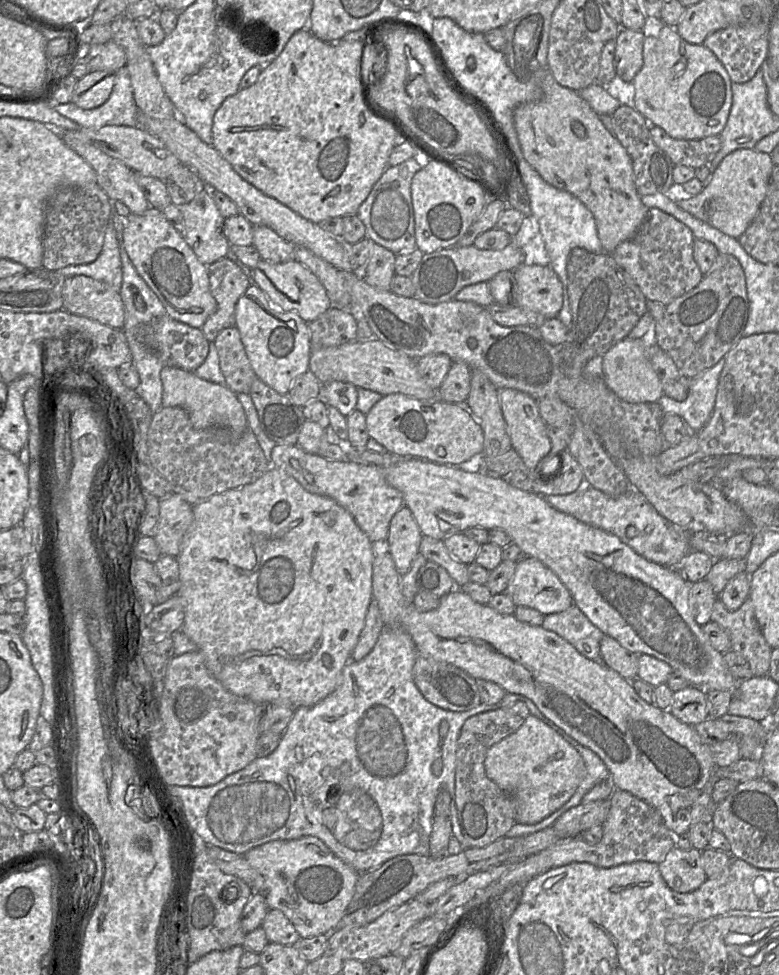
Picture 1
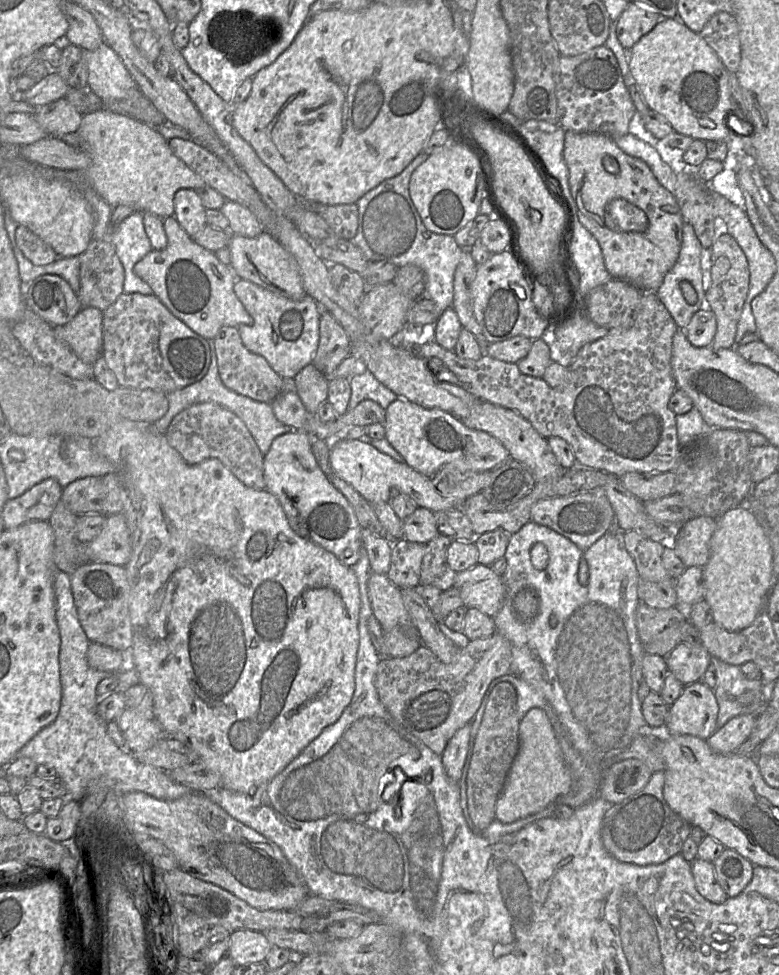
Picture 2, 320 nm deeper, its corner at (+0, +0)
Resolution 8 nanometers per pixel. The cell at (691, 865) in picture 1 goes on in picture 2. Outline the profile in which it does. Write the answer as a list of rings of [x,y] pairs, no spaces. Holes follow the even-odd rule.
[[[696,858],[691,862],[691,872],[698,893],[712,903],[723,903],[728,896],[718,883],[714,865],[710,861]]]

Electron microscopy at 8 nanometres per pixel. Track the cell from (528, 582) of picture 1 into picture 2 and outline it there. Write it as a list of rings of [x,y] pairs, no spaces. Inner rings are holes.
[[[476,564],[458,572],[453,587],[459,590],[463,607],[476,608],[490,617],[498,613],[506,597],[503,577],[490,565]]]

